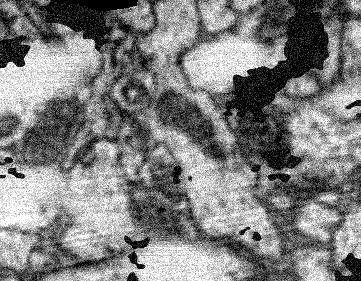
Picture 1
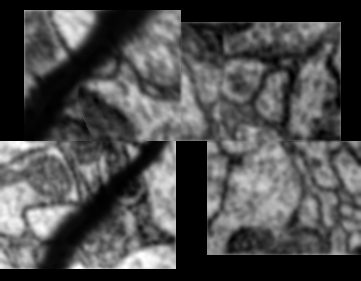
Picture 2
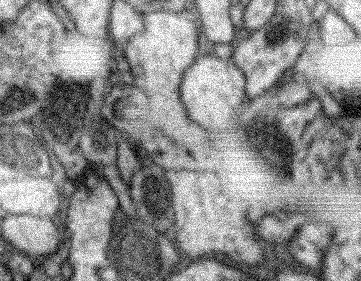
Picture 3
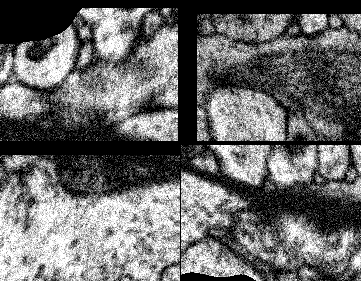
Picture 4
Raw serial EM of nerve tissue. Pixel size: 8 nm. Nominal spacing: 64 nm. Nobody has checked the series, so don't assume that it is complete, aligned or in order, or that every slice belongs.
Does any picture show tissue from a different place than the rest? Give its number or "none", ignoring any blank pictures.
4

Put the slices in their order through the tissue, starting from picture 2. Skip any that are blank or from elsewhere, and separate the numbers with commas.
2, 3, 1

